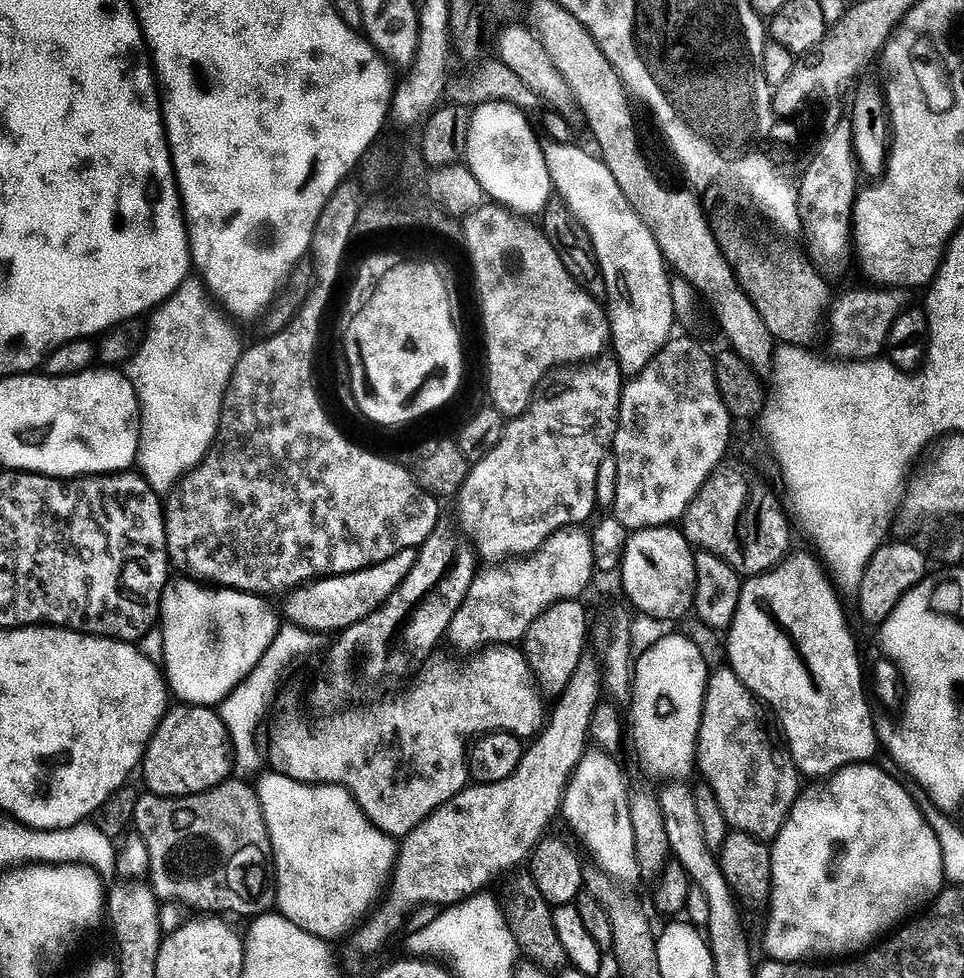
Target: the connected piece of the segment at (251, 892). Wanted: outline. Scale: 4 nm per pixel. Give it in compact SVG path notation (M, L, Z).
M229 778L217 788L209 792L203 792L197 796L153 796L151 794L141 795L136 804L136 819L134 821L135 831L146 842L146 850L149 851L149 873L150 887L156 899L160 902L177 904L185 909L201 908L204 914L228 914L233 912L236 916L250 916L250 918L262 917L271 913L276 908L276 862L272 859L272 839L266 826L266 818L262 810L260 795L250 783L243 784L237 778Z

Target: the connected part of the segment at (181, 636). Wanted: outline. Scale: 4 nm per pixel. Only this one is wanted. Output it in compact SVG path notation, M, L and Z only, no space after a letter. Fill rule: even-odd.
M169 583L160 602L160 620L162 628L164 624L164 660L168 663L166 683L171 695L185 704L219 706L252 673L254 666L262 662L262 654L270 650L270 642L276 637L278 621L263 595L223 586L208 588Z

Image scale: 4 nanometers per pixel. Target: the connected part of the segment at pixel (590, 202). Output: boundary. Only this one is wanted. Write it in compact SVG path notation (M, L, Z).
M545 143L546 170L550 170L555 195L567 204L572 217L587 230L588 237L592 239L592 252L600 263L598 272L603 276L608 291L606 311L608 323L612 325L610 348L613 353L616 351L614 359L621 369L641 370L666 347L674 336L672 327L676 324L678 311L673 300L674 288L668 281L670 268L664 255L660 253L654 234L646 226L646 222L642 222L640 215L632 209L630 202L626 202L614 174L610 174L610 170L604 165L599 155L592 153L591 156L586 149L576 147L575 143Z

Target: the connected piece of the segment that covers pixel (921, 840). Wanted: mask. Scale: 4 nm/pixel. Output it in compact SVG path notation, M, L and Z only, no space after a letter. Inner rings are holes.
M872 762L854 764L850 768L842 768L839 772L833 772L831 777L823 782L813 783L816 784L813 788L805 787L800 793L800 799L792 808L792 813L788 815L784 828L771 845L772 894L770 905L772 904L772 917L768 920L768 933L764 936L764 948L772 955L769 957L773 961L812 962L817 958L848 958L853 954L863 953L869 945L879 941L889 930L895 929L905 917L915 913L925 902L935 900L945 887L944 855L940 849L940 837L937 829L932 829L924 821L924 816L920 813L919 806L912 801L911 794L894 777L887 776L882 769L875 768L874 765L875 763Z

